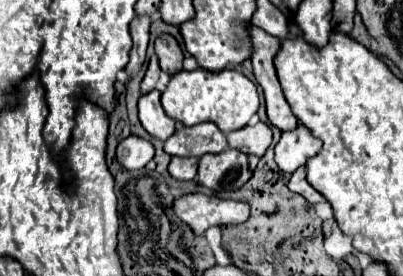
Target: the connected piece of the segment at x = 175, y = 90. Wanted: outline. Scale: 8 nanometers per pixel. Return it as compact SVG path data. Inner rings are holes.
M199 68L193 72L181 70L169 80L165 92L161 94L165 114L185 126L213 122L225 134L247 126L249 118L259 110L257 86L237 70L223 70L219 74L205 74L205 72L207 70Z

